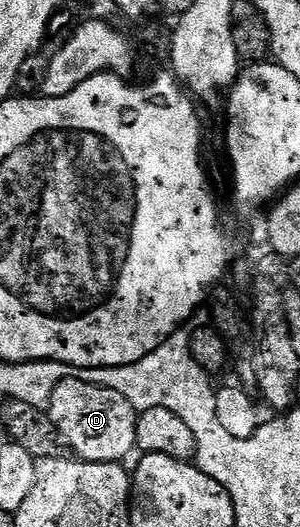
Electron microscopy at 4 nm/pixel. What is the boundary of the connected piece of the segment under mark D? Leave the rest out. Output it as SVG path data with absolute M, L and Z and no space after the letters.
M66 379L53 389L53 397L45 408L60 439L85 463L123 463L130 451L136 450L137 408L121 393L76 379Z

